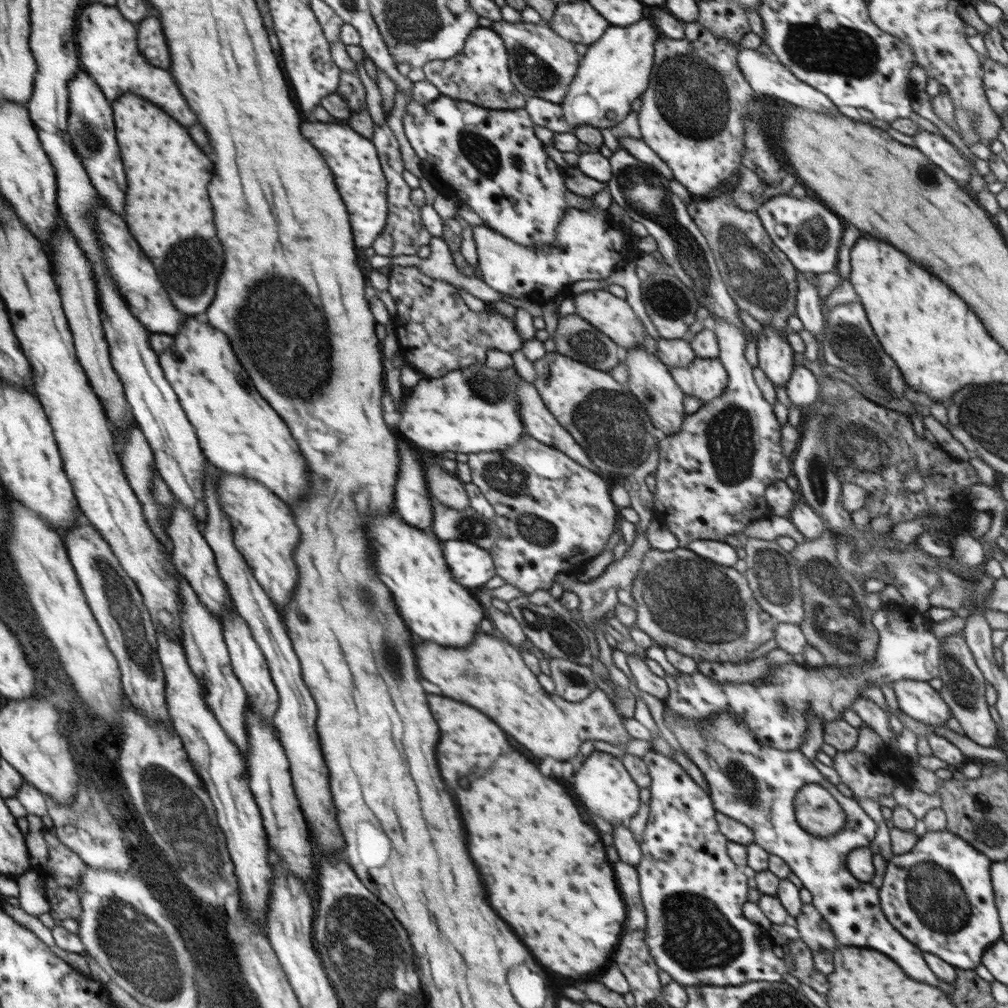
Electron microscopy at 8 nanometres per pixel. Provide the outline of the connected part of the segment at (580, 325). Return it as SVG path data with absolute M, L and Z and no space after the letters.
M576 313L559 317L553 340L556 344L556 352L586 366L594 367L596 370L608 372L619 365L623 355L622 348L618 347L609 336Z

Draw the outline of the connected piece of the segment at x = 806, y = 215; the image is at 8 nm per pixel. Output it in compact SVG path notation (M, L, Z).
M792 194L777 195L762 204L755 214L798 272L814 272L817 275L835 272L844 226L840 218L826 210L820 202L814 198L794 198Z

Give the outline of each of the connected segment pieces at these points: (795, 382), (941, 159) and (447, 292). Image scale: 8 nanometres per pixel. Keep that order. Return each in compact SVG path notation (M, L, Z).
M796 364L785 387L796 406L808 407L820 398L820 380L810 365Z
M919 127L918 134L913 137L915 148L926 155L935 165L938 165L950 178L956 182L969 181L970 167L968 161L956 150L946 138L937 136Z
M391 266L388 277L388 291L397 306L392 321L398 350L406 364L414 367L424 377L442 378L453 370L474 364L466 362L468 354L474 356L474 346L499 349L509 354L522 349L525 340L516 331L514 319L500 313L470 310L455 286L430 278L416 266Z

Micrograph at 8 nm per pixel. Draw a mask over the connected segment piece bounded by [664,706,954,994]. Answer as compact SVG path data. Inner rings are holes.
M665 706L664 718L666 726L670 728L681 744L681 747L690 755L691 760L698 766L702 774L704 774L710 786L710 798L715 810L748 826L755 835L755 843L758 846L764 848L769 854L780 856L788 864L791 872L794 872L802 881L803 886L811 892L813 905L830 925L837 942L844 946L874 948L874 950L890 956L910 978L914 978L918 982L926 982L930 986L938 986L940 990L944 990L948 994L954 992L954 988L950 984L946 984L946 982L942 982L942 980L938 980L934 976L934 972L924 962L924 952L918 950L912 942L908 942L908 939L904 938L886 918L881 907L879 890L883 883L887 860L879 854L873 854L875 873L873 879L869 882L862 882L850 873L846 865L848 854L854 848L862 848L862 846L870 847L878 830L878 824L858 805L856 798L846 797L840 793L836 789L836 785L830 783L814 767L812 761L808 757L805 757L798 749L784 751L772 746L764 746L753 735L749 726L733 713L719 712L707 718L701 724L691 724L691 720L687 720L687 718L679 714L674 717L674 714L669 712L669 707ZM807 784L819 784L826 788L840 803L840 806L846 813L846 824L842 828L842 831L836 833L836 835L828 837L810 835L810 833L804 831L797 823L794 812L794 799L796 793Z

